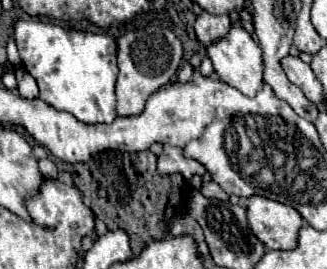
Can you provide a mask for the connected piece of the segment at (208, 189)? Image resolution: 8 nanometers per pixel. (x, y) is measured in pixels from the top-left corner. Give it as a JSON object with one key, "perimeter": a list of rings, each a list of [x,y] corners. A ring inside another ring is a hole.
{"perimeter":[[[213,181],[211,183],[203,183],[203,187],[201,187],[201,193],[205,195],[205,197],[209,197],[209,199],[219,199],[219,201],[229,201],[229,195],[219,187],[219,185],[215,185]]]}

